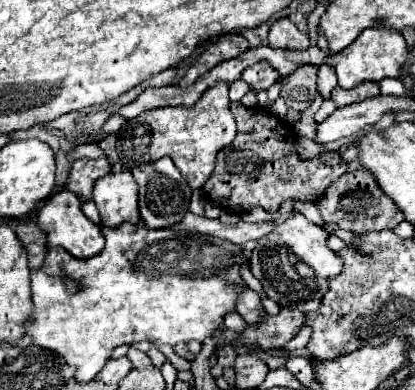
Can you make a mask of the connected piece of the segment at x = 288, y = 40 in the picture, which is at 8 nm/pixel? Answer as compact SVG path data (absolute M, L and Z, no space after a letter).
M280 18L272 24L268 34L270 46L274 48L292 48L292 50L306 50L310 46L308 36L302 34L288 18Z

